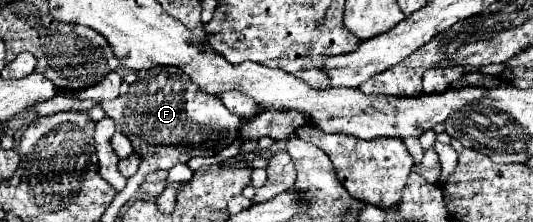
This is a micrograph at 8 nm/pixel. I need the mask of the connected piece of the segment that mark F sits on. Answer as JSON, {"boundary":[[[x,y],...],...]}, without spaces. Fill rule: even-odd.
{"boundary":[[[152,67],[150,71],[138,73],[136,83],[132,89],[128,89],[126,95],[116,97],[114,101],[80,101],[76,97],[62,97],[56,95],[50,101],[40,101],[38,105],[30,105],[30,111],[36,115],[50,115],[58,111],[88,111],[94,105],[102,105],[108,117],[116,119],[118,131],[122,131],[130,141],[134,151],[138,151],[142,159],[142,169],[156,171],[156,169],[168,169],[178,161],[188,161],[192,155],[184,151],[182,147],[170,147],[170,145],[184,145],[194,143],[200,147],[200,143],[220,141],[224,139],[226,145],[238,139],[238,127],[242,119],[232,115],[224,103],[216,95],[206,95],[198,89],[198,85],[176,67]],[[160,147],[164,147],[164,155],[154,153]]]}

